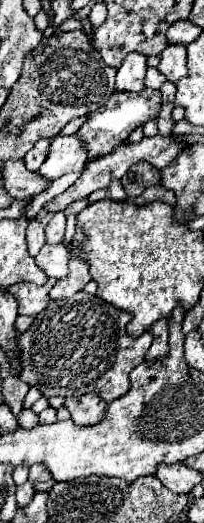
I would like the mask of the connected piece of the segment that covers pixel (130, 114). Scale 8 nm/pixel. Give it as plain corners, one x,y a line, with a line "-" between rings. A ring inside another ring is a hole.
146,89
146,91
142,91
142,95
134,95
134,93
118,95
118,93
114,93
110,97
110,109
96,111
94,115
88,115
88,121
78,131
78,135
82,135
82,139
86,143
88,155
90,157
96,157
96,155
102,157
102,155
110,153
114,147
118,147
122,141
126,141
128,135
136,127
142,127
144,123
156,119
160,113
160,105
162,105
160,91
154,91
154,89

